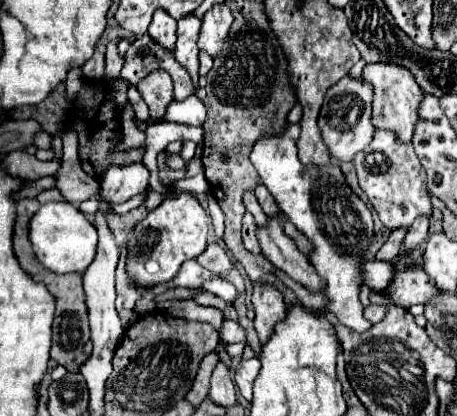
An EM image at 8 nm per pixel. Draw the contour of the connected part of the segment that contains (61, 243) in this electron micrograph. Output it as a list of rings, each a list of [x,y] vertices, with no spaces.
[[[49,202],[41,206],[29,222],[29,240],[39,262],[57,274],[85,272],[97,250],[95,226],[71,202]]]

